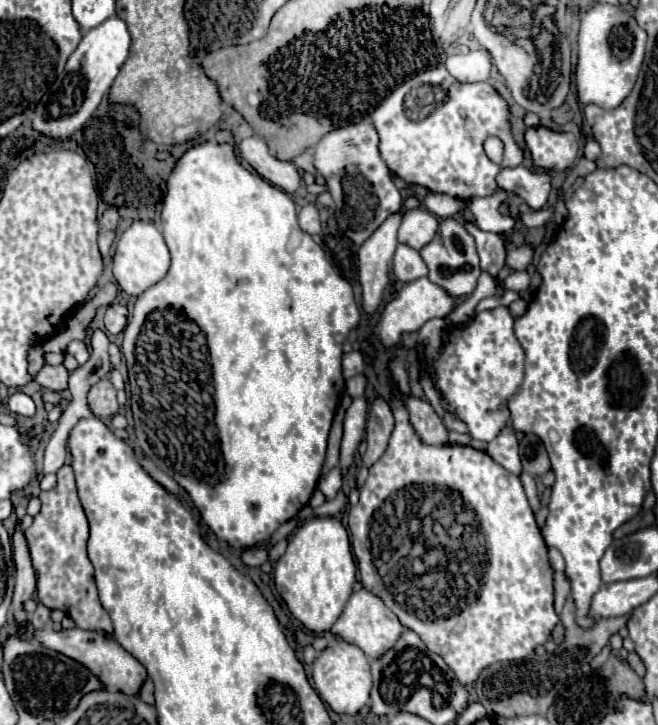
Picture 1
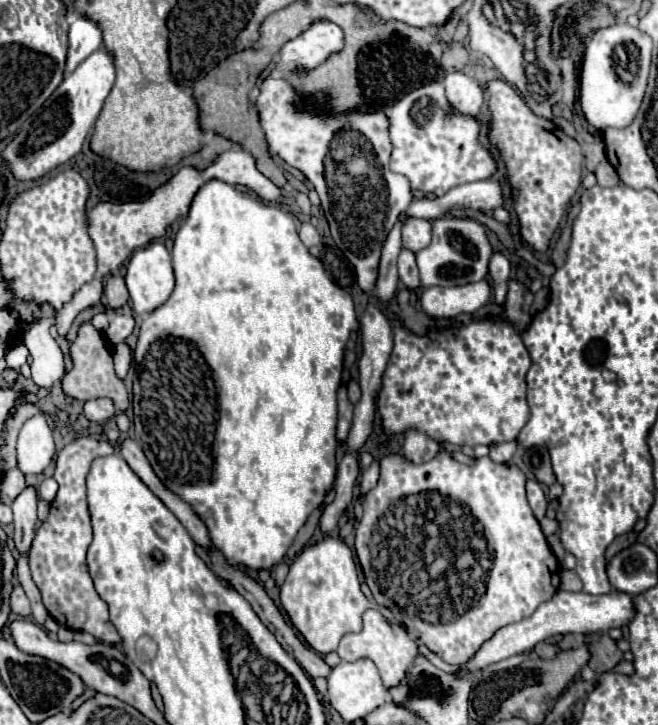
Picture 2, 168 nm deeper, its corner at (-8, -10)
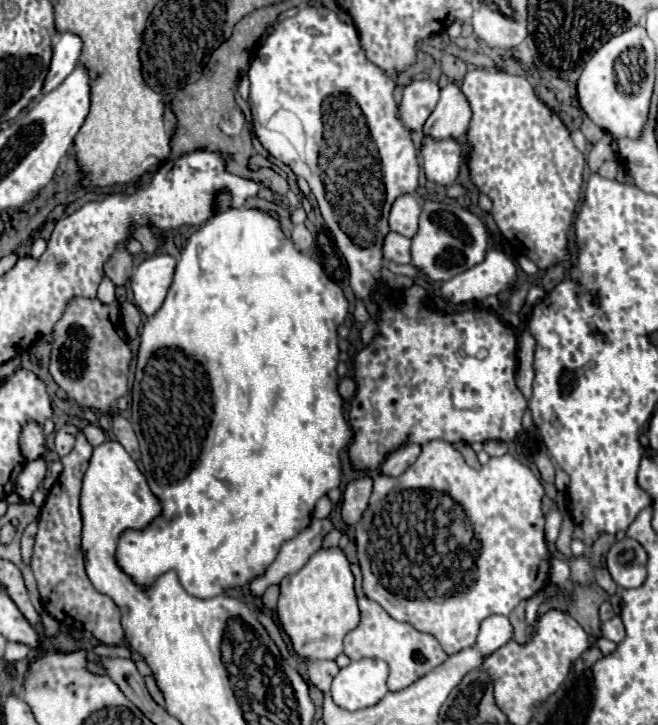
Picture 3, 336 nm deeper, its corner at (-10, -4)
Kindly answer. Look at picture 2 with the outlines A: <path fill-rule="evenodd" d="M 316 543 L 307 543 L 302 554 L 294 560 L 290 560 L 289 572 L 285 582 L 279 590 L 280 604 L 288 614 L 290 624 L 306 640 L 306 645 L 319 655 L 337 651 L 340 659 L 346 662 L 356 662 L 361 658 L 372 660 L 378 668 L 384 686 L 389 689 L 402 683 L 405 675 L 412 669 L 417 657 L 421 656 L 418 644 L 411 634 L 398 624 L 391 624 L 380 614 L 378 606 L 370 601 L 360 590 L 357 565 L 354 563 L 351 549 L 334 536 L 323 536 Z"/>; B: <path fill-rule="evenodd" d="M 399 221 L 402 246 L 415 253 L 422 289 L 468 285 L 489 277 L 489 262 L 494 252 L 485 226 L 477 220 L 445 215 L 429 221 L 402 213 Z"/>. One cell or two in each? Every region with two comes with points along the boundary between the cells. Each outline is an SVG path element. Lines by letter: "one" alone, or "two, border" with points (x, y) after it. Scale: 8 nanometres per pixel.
A: two, border (373, 606), (361, 615), (361, 629), (356, 632), (347, 633), (339, 641), (337, 650)
B: two, border (431, 221), (430, 240), (415, 253)

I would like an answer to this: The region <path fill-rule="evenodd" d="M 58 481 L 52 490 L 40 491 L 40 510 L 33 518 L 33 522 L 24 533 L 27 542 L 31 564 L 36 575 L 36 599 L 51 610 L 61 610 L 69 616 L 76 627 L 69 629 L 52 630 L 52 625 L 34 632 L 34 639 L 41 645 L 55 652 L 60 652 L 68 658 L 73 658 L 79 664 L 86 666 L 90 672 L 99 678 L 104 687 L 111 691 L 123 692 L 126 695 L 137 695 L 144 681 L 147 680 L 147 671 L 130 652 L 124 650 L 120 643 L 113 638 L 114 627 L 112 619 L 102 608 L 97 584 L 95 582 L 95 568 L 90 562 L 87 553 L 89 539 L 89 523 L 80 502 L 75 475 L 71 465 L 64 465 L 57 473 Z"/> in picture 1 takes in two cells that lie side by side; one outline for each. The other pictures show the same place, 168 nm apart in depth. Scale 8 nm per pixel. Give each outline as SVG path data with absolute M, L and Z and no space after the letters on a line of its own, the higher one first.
M71 465L62 466L57 478L56 487L40 491L40 510L33 517L31 526L23 532L36 575L36 599L50 611L61 610L76 622L77 628L112 636L112 619L101 606L95 568L88 558L89 523L77 493Z
M52 625L34 632L34 639L41 645L55 652L60 652L68 658L73 658L79 664L86 666L90 672L99 678L104 687L111 691L123 692L126 695L137 695L144 681L147 680L147 671L130 652L124 650L120 643L99 631L83 630L77 627L52 630Z

